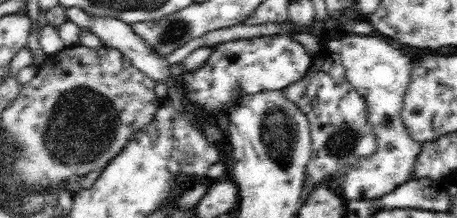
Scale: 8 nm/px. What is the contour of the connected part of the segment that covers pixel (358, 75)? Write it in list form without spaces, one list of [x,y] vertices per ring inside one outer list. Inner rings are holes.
[[[348,35],[341,40],[339,56],[345,76],[368,105],[368,126],[372,128],[376,147],[368,155],[360,156],[356,167],[342,171],[336,177],[336,183],[344,201],[377,198],[411,181],[422,153],[424,144],[409,135],[403,117],[412,65],[406,55],[402,55],[381,36]]]

